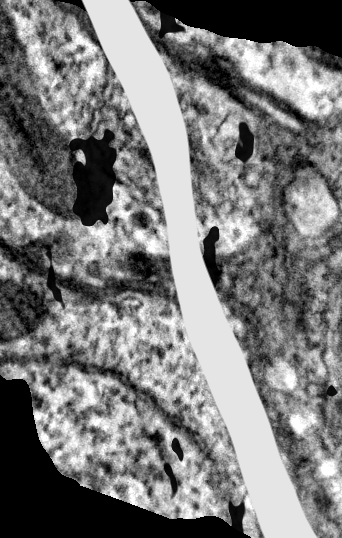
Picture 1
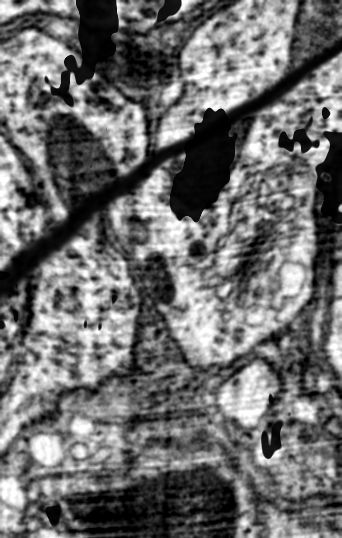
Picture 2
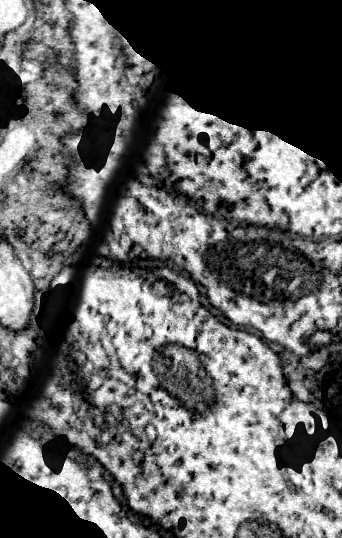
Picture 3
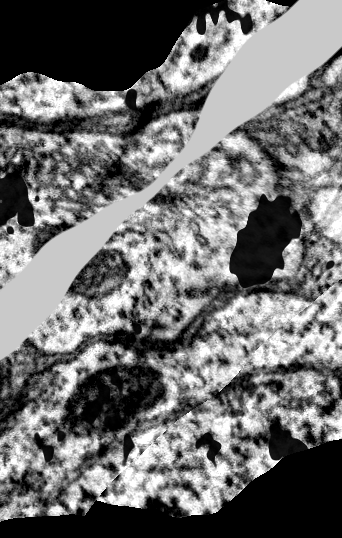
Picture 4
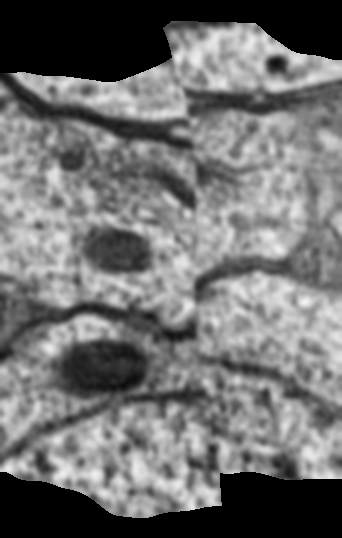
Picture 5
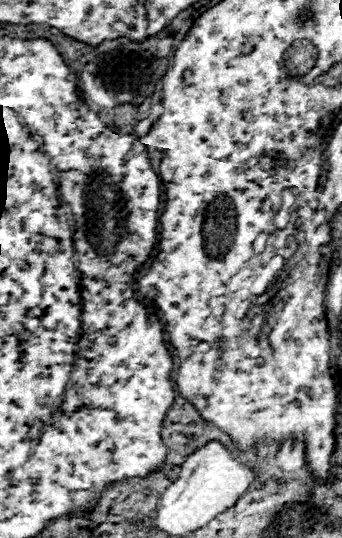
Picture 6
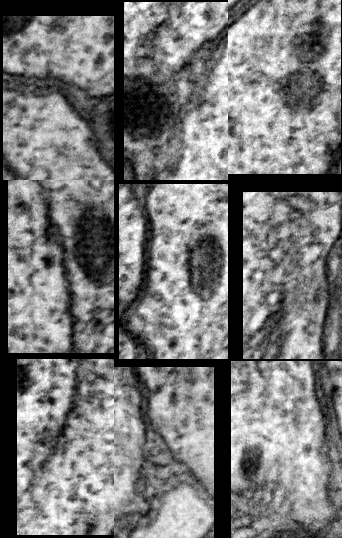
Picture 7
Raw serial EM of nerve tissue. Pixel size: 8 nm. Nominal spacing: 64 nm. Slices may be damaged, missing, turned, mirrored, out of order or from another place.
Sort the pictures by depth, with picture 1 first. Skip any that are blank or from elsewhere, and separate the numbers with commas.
1, 2, 3, 4, 5, 6, 7

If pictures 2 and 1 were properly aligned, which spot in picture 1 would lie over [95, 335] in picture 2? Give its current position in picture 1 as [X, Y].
[181, 347]

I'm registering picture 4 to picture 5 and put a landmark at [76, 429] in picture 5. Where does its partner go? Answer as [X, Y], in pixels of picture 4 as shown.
[114, 456]

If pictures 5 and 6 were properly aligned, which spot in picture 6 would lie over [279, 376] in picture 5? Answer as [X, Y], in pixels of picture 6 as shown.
[65, 387]

